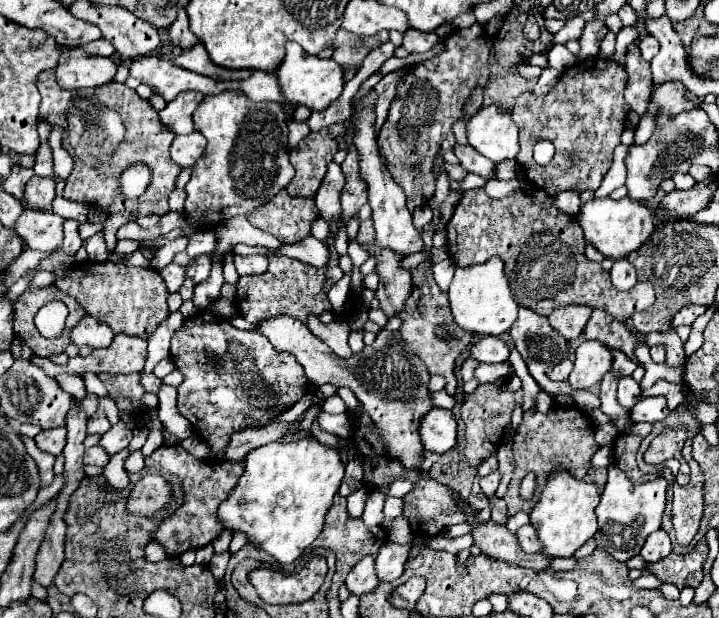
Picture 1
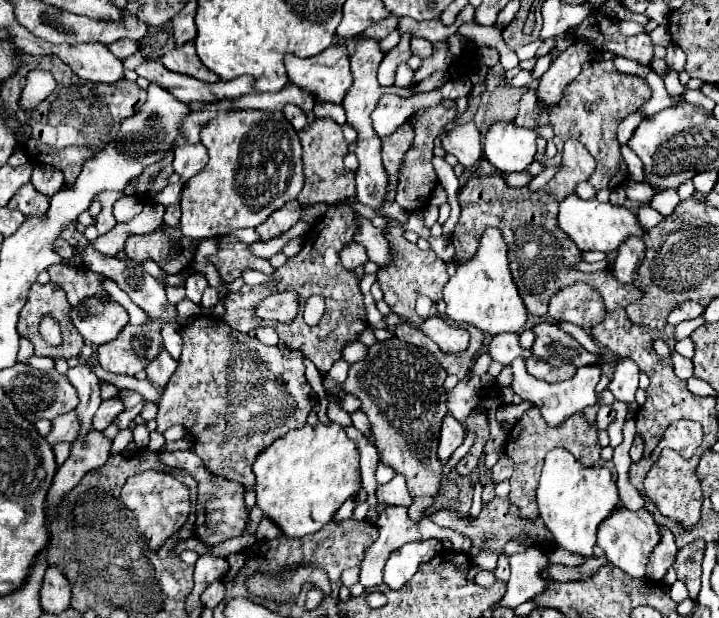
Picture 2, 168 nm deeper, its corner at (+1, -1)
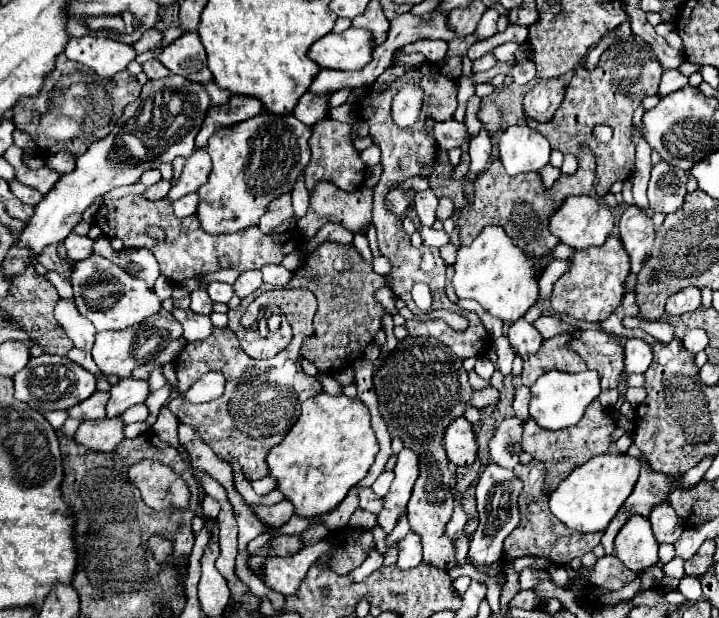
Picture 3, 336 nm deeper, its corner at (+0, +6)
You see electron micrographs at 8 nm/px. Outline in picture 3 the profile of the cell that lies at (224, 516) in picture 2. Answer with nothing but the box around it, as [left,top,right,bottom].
[249,501,293,527]

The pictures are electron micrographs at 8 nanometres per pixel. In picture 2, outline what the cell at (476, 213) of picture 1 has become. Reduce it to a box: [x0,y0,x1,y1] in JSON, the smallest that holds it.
[454,140,642,316]

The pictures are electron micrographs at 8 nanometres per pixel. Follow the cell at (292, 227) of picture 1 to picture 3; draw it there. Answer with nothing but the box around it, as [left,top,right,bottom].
[259,195,293,233]

